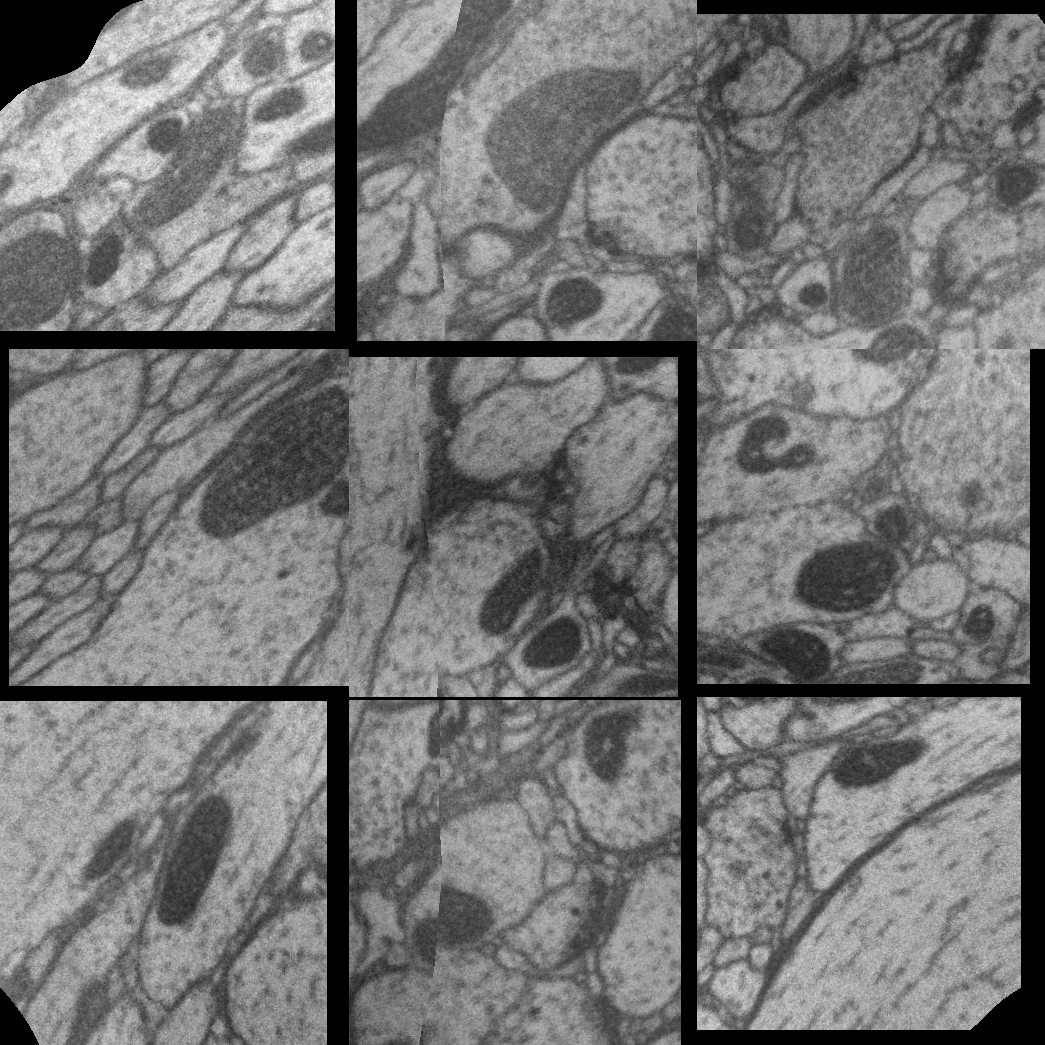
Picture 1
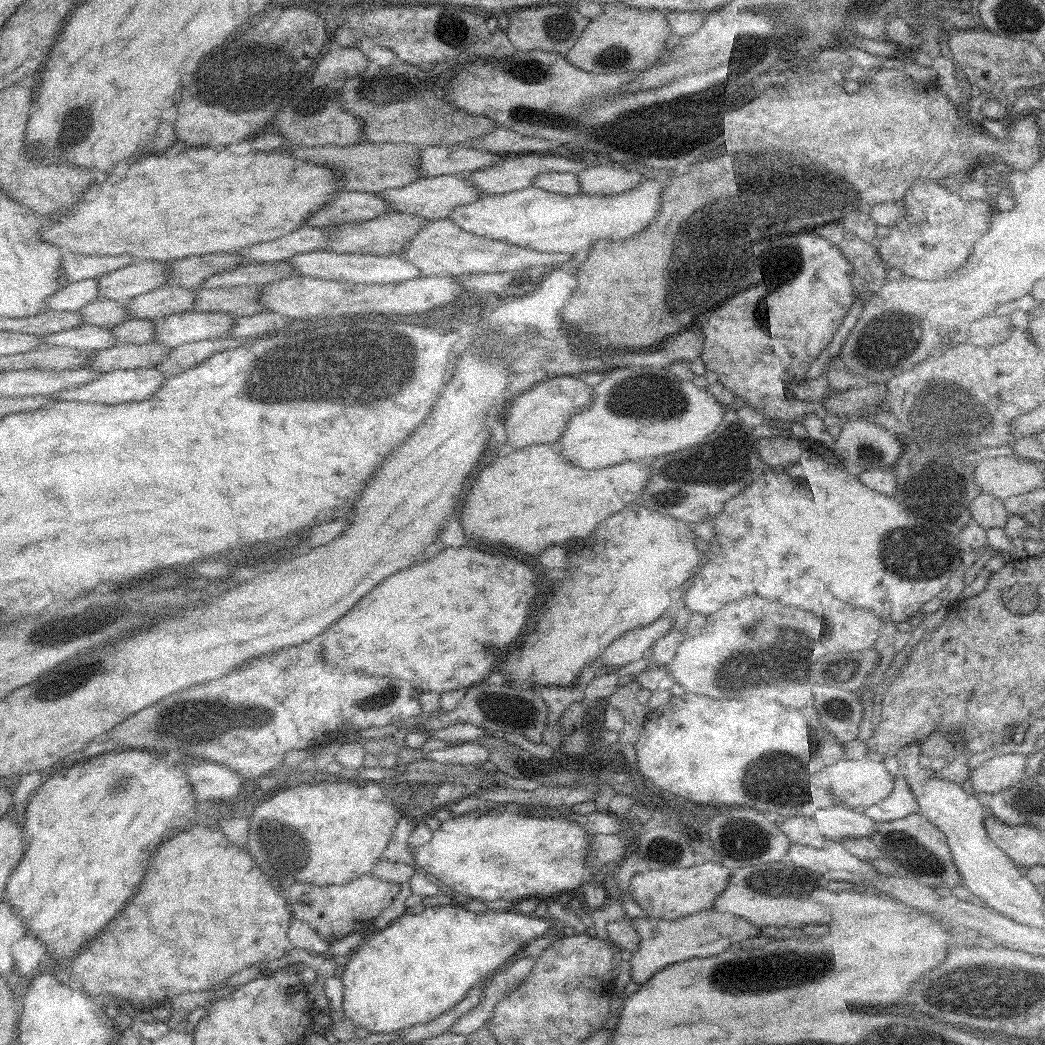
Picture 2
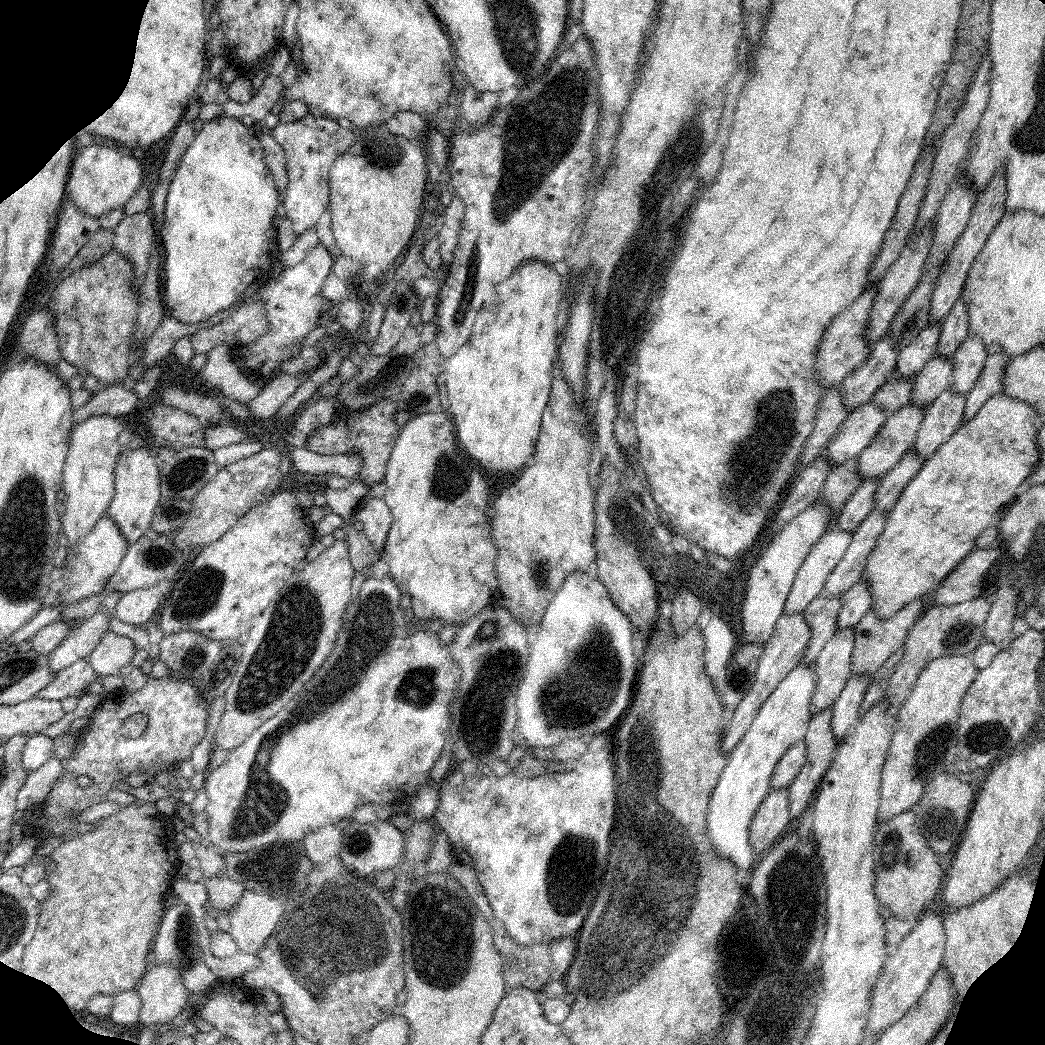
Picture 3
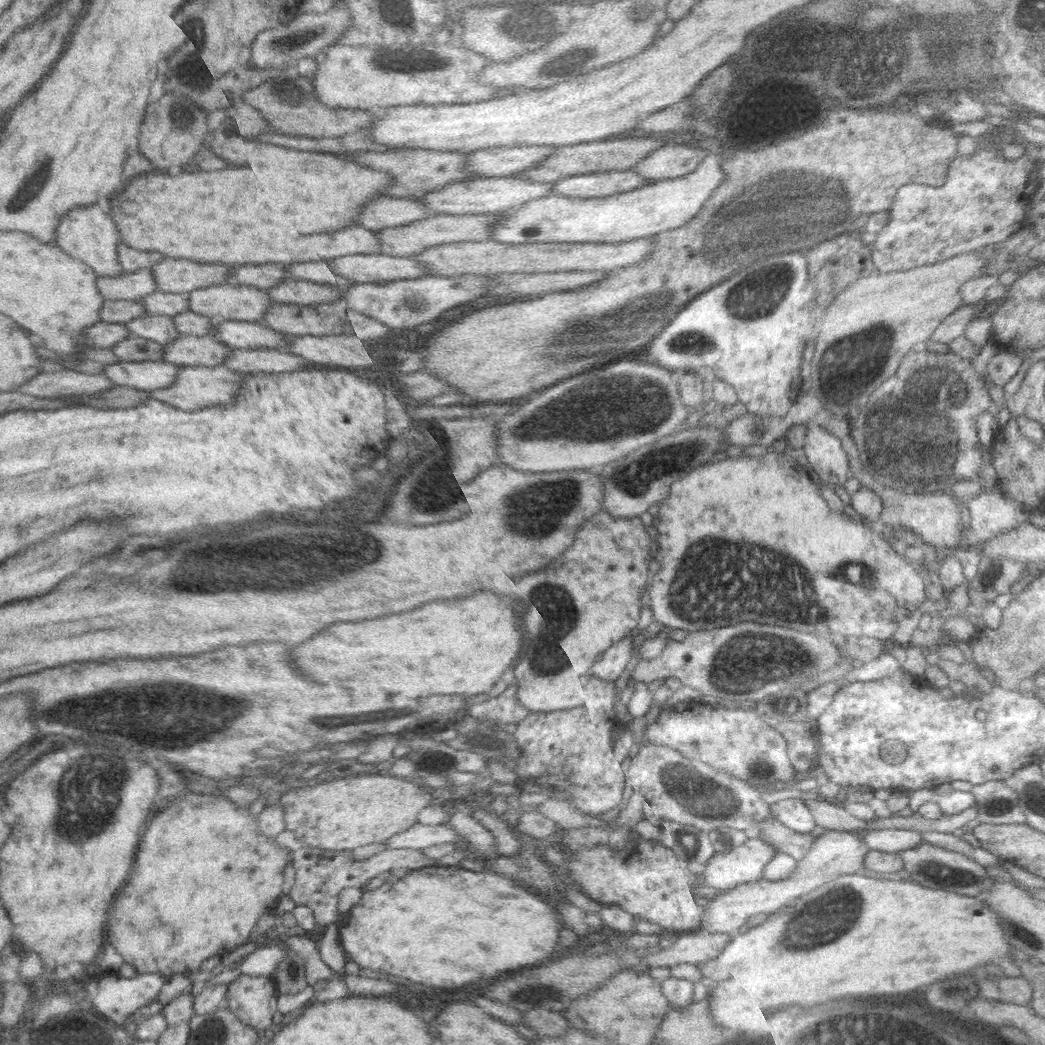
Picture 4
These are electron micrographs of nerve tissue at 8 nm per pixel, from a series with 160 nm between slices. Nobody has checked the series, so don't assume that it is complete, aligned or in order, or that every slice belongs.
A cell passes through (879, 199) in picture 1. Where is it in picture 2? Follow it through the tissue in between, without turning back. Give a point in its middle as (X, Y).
(1040, 421)

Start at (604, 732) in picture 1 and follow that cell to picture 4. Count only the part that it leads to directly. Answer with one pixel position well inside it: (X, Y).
(420, 836)

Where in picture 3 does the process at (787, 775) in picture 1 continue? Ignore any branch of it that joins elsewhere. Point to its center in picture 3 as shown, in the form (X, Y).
(87, 483)

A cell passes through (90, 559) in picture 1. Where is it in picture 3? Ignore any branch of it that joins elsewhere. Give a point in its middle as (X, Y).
(857, 433)

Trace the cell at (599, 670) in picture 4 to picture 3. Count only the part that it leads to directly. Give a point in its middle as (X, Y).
(374, 514)

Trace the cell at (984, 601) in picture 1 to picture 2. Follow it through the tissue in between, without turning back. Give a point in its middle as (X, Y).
(920, 851)

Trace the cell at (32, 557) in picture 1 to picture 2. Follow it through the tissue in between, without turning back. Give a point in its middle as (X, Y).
(128, 283)

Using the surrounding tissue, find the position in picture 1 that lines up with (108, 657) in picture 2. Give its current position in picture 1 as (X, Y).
(207, 856)

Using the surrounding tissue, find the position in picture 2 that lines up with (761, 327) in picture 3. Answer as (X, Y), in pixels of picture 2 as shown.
(196, 447)

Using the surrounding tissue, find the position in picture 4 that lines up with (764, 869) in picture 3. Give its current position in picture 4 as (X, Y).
(693, 136)

